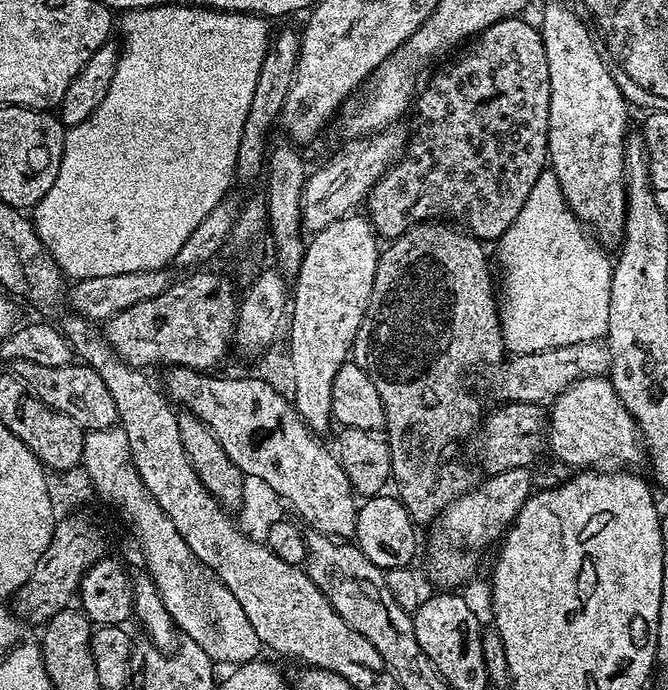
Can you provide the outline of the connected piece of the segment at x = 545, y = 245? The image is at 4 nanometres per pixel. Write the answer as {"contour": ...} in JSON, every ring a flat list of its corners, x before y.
{"contour":[[546,170,541,174,534,190,530,190,530,198,526,198,526,206,518,210,518,218,514,218,514,222,500,235,498,247,500,268,504,271,504,300,502,296,498,308,500,339,503,347,509,348,509,353,525,356,607,337,614,264,610,258,608,261,604,253,607,251,594,243,593,237,568,208,555,172]]}

